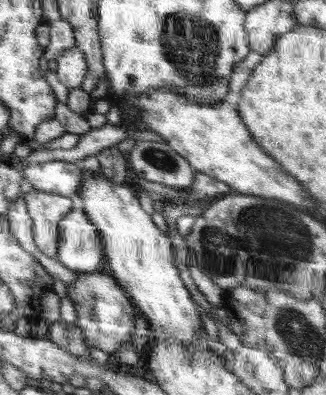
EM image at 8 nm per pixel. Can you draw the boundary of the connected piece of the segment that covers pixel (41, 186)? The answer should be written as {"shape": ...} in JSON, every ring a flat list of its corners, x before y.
{"shape":[[52,160,44,163,30,163,22,175,30,181,38,192,52,192,66,197,77,195,83,182,81,164,64,160]]}

